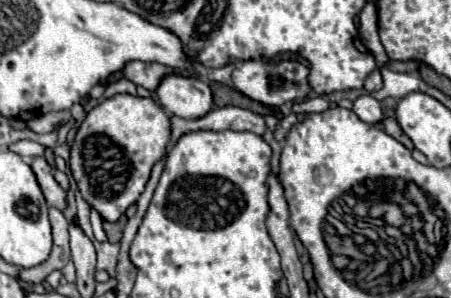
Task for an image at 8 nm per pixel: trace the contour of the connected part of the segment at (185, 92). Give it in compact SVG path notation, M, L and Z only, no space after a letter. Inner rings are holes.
M166 74L156 88L160 104L180 118L200 118L212 108L212 92L198 76Z

